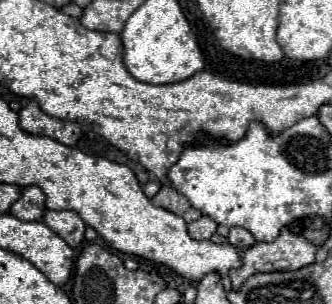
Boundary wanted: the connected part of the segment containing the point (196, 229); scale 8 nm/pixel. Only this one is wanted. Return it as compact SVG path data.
M200 217L188 225L188 233L192 239L210 239L216 233L218 223L212 217Z

